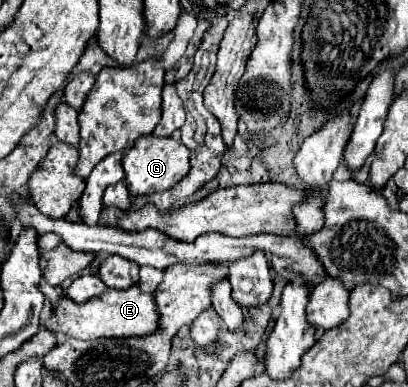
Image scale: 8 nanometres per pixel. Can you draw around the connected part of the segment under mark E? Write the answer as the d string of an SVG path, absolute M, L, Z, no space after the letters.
M139 284L127 290L105 290L103 294L87 300L85 304L75 304L69 298L61 298L53 308L53 318L43 326L53 332L63 332L79 340L99 340L99 338L131 338L147 336L159 330L159 310L155 306L153 292L141 292Z

